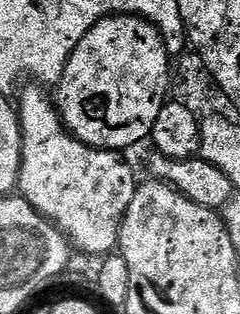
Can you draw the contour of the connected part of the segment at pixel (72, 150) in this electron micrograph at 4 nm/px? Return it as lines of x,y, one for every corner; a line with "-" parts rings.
26,90
22,94
22,170
18,173
17,189
77,249
79,246
86,254
109,255
117,247
122,221
128,204
132,204
136,189
134,170
121,153
85,146
63,129
51,99
49,102
41,94
43,91
38,90

